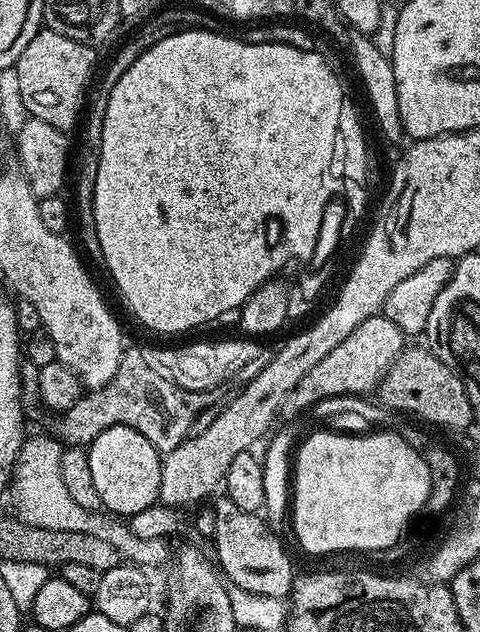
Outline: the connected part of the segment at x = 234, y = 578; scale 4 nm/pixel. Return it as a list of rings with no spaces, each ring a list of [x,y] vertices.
[[[225,496],[216,497],[213,505],[217,512],[214,557],[226,581],[237,588],[245,588],[245,592],[257,592],[257,596],[286,599],[295,585],[296,575],[291,574],[291,558],[283,547],[284,539],[274,534],[259,514],[241,512],[241,508]]]

